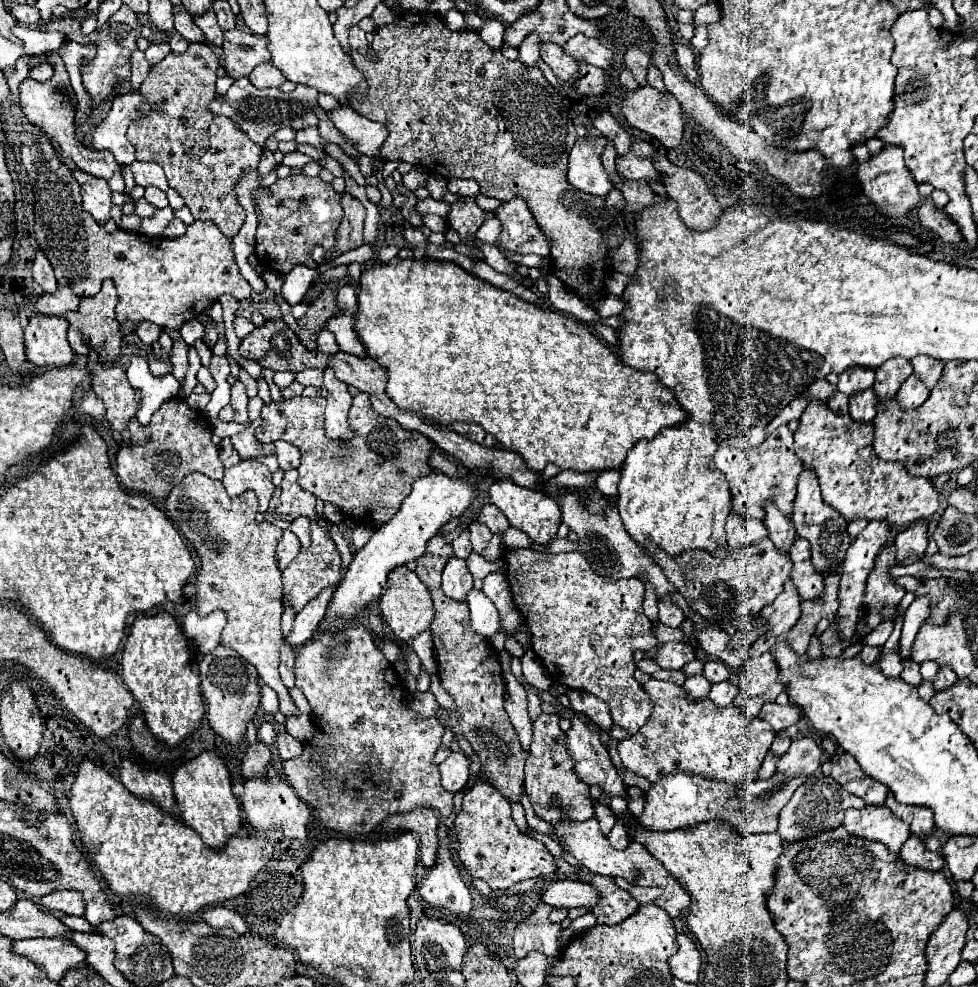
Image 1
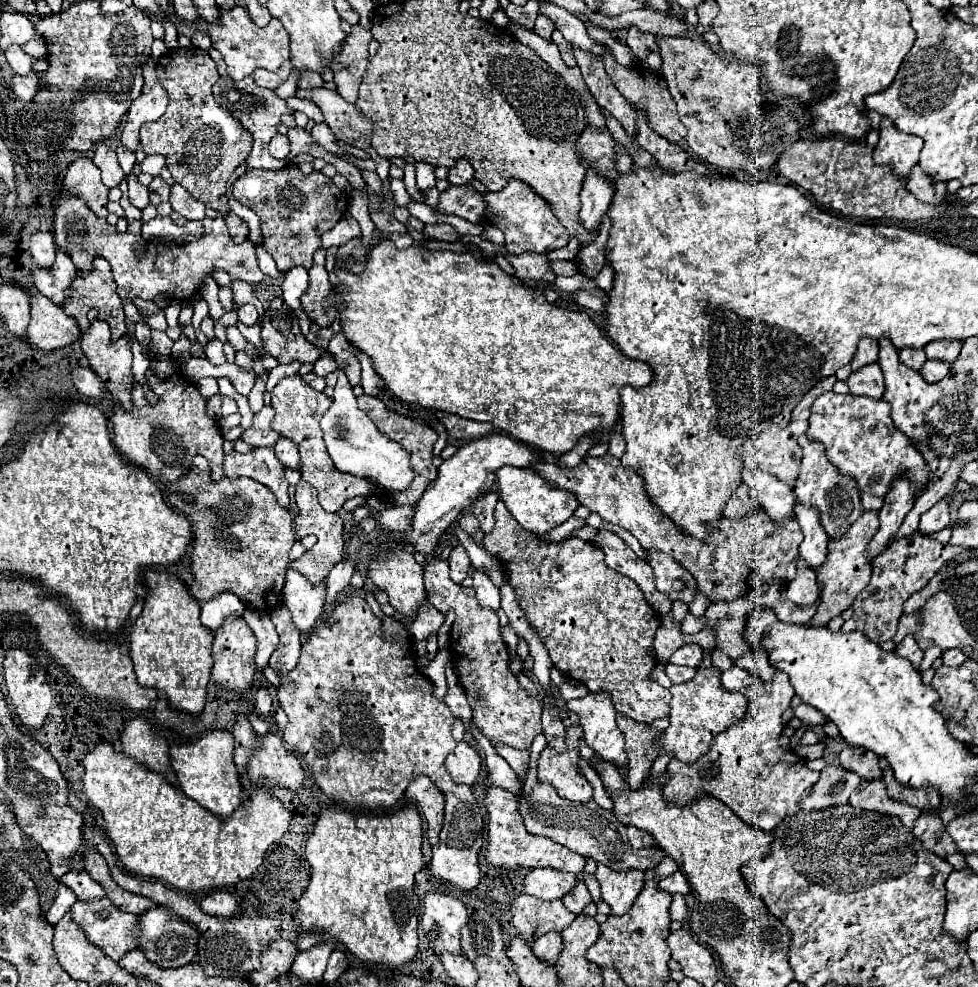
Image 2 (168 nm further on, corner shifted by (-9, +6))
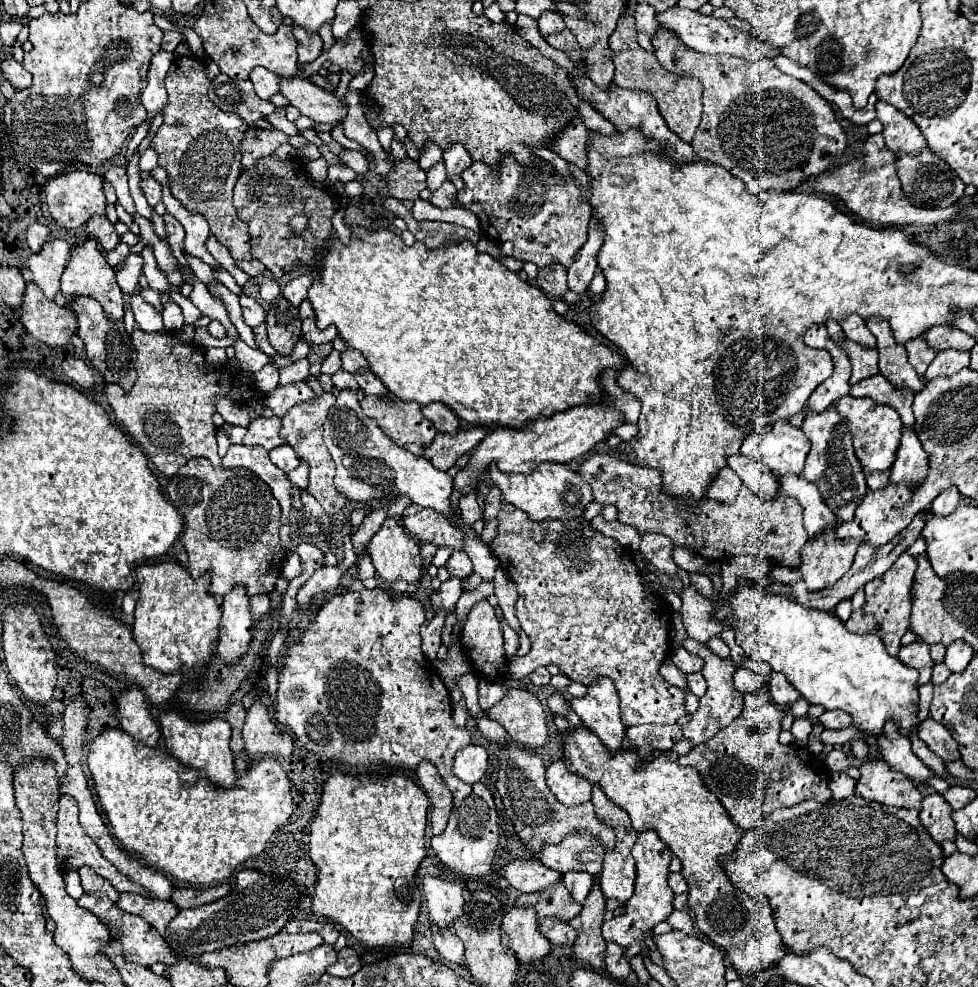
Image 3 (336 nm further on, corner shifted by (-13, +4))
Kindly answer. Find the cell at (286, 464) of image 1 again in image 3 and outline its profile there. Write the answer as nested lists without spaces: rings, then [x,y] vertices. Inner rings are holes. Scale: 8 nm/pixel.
[[[279,445],[277,449],[269,451],[269,459],[271,459],[281,471],[285,471],[285,473],[293,471],[293,469],[299,465],[299,457],[297,457],[297,453],[293,451],[291,445]]]

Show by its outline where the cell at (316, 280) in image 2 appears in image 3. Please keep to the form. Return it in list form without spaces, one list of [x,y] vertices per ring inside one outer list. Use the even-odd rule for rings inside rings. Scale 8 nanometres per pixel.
[[[303,301],[299,305],[299,319],[301,319],[301,337],[309,345],[321,345],[321,343],[331,343],[337,337],[337,329],[331,325],[325,331],[317,329],[315,325],[315,313],[309,301]]]

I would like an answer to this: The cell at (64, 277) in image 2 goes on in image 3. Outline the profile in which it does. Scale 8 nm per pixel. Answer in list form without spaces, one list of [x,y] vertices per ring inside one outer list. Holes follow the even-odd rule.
[[[53,239],[47,241],[45,247],[41,247],[39,253],[29,255],[27,263],[33,273],[33,281],[43,289],[45,297],[53,299],[59,291],[59,277],[65,269],[65,263],[71,253],[71,245],[65,239]]]

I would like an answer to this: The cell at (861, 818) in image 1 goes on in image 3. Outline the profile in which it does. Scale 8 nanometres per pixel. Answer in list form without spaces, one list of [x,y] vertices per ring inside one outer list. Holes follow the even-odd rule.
[[[867,759],[859,767],[861,779],[857,781],[857,793],[865,799],[879,801],[883,805],[895,805],[921,811],[921,791],[905,779],[899,771],[893,771],[883,759]]]

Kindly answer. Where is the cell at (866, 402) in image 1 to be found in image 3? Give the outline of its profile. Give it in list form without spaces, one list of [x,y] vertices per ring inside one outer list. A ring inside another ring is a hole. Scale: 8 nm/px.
[[[845,339],[841,347],[847,351],[847,355],[851,359],[851,365],[853,365],[853,375],[851,375],[851,383],[853,385],[879,373],[879,367],[877,367],[877,351],[875,349],[861,347],[859,343],[853,343],[849,339]]]

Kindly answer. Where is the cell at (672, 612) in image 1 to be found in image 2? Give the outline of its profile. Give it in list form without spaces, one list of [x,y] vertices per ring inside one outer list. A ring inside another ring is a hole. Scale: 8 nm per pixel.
[[[647,553],[649,565],[655,571],[657,591],[667,595],[671,601],[691,603],[697,593],[695,579],[669,555],[665,553]]]

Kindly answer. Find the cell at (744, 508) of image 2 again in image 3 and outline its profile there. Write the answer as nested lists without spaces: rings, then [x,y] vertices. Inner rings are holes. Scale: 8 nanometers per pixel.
[[[725,467],[709,485],[707,489],[707,497],[721,501],[721,503],[733,503],[733,499],[737,497],[737,491],[741,487],[741,479],[729,469]]]

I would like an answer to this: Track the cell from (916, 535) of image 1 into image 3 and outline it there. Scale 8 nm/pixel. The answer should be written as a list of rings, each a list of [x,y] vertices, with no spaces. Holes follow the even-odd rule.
[[[949,487],[945,491],[941,491],[935,501],[931,503],[931,513],[935,515],[949,515],[951,511],[955,511],[955,507],[959,505],[959,499],[961,499],[961,493],[957,491],[957,487]]]

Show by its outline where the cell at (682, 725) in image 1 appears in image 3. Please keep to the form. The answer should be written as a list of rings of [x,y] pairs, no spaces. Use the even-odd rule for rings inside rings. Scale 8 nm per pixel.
[[[685,639],[683,649],[687,649],[693,655],[699,655],[705,665],[703,665],[703,677],[707,681],[707,693],[699,699],[699,709],[691,715],[691,721],[687,725],[683,725],[683,737],[691,741],[691,745],[699,745],[709,741],[717,731],[721,731],[723,727],[727,727],[737,715],[741,715],[743,709],[743,695],[733,687],[733,673],[737,671],[737,665],[731,659],[721,659],[717,657],[705,643],[693,641],[693,639]]]

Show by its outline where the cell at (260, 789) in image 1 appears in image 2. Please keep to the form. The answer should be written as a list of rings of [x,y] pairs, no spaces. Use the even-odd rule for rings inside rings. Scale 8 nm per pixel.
[[[275,733],[263,735],[247,767],[247,775],[255,787],[283,787],[295,795],[301,793],[305,781],[305,773],[289,745]]]

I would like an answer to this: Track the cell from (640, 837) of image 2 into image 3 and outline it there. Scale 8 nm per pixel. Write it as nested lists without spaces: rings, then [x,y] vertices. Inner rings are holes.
[[[643,831],[639,833],[635,845],[633,845],[633,857],[637,865],[637,879],[635,879],[635,893],[625,903],[625,915],[613,917],[611,921],[603,923],[603,939],[605,941],[615,941],[625,947],[625,957],[631,959],[633,955],[643,951],[643,935],[653,929],[657,923],[665,921],[669,913],[673,911],[673,891],[667,885],[667,875],[669,875],[669,863],[671,863],[671,849],[659,839],[655,831]]]

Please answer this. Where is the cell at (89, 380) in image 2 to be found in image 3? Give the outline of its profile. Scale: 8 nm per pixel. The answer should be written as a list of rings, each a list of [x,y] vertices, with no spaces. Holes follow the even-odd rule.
[[[67,357],[67,359],[61,363],[61,367],[63,367],[63,373],[65,373],[69,379],[73,379],[77,385],[81,385],[81,387],[85,387],[85,389],[93,385],[93,373],[91,373],[91,369],[87,367],[85,361],[75,359],[75,357]]]

